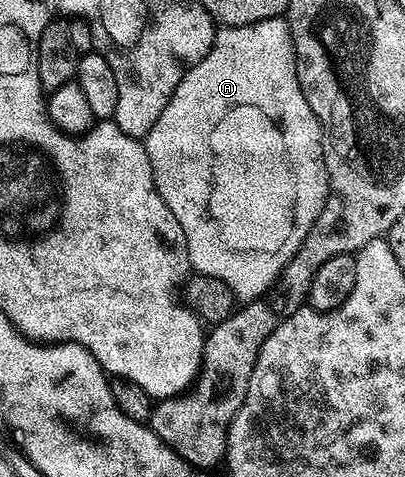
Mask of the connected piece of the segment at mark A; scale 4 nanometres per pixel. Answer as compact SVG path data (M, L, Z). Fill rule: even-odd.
M286 18L266 19L247 27L220 26L209 53L190 67L181 77L181 85L173 89L169 105L145 136L145 146L157 193L185 229L192 268L225 281L236 300L262 297L305 241L305 233L317 221L331 189L323 156L323 124L301 93Z

